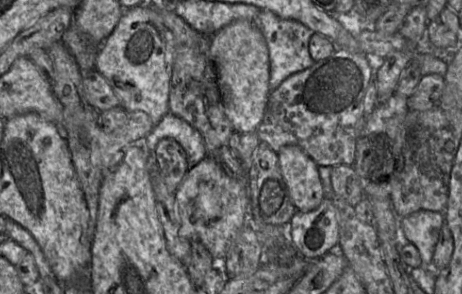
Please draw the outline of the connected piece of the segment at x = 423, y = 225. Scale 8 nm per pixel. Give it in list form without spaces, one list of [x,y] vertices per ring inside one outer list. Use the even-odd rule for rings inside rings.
[[[419,210],[400,219],[400,237],[412,243],[421,257],[421,267],[433,270],[432,257],[439,232],[444,224],[443,212]]]

